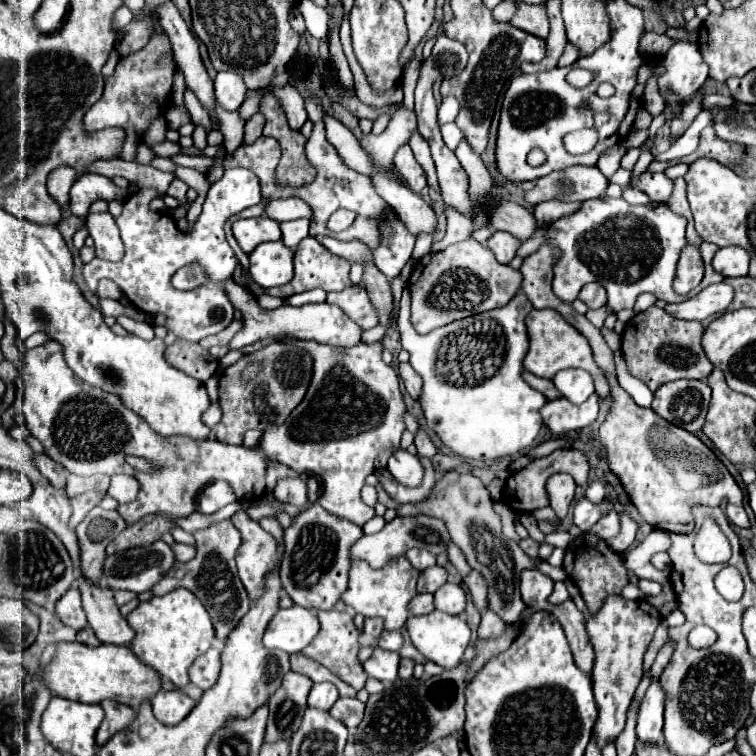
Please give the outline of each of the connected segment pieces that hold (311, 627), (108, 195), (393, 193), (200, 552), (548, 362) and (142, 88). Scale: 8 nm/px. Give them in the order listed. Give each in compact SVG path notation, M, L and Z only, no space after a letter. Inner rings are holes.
M298 605L290 609L278 609L264 633L264 645L268 649L282 649L286 653L302 651L318 633L318 617Z
M84 173L70 189L70 209L74 215L88 215L88 207L98 199L124 201L126 197L128 191L116 187L108 177L98 173Z
M402 105L402 107L394 113L394 117L392 117L392 121L388 123L388 127L384 129L384 133L380 133L380 135L368 133L368 135L362 135L362 139L360 139L360 147L362 147L362 149L370 155L370 159L372 159L374 173L370 175L370 179L372 179L372 185L374 185L376 193L378 193L392 209L396 209L396 213L400 213L400 219L408 225L408 229L412 229L414 235L422 233L424 229L432 229L432 231L434 231L434 227L436 227L436 215L434 215L432 207L430 207L420 195L414 195L414 193L404 185L404 181L400 181L400 175L398 175L398 171L394 169L394 155L396 155L396 151L398 151L404 143L410 141L410 137L412 137L412 133L416 131L416 127L418 127L418 123L416 123L416 113L414 113L412 109L406 109L406 107Z
M230 519L212 523L210 527L196 531L194 539L196 539L196 557L190 559L188 563L176 561L174 567L152 587L152 593L154 593L154 597L160 597L176 587L184 587L184 589L192 591L202 601L206 611L210 613L210 617L214 621L216 637L226 641L228 633L238 625L238 621L250 609L250 599L248 599L246 589L238 577L238 569L236 569L236 561L234 561L234 555L240 547L242 539ZM172 571L184 573L184 577L176 577L176 573L172 573Z
M534 309L528 317L526 317L526 327L528 327L528 337L530 337L530 351L524 357L524 369L544 377L544 379L552 379L558 371L568 369L568 367L580 367L592 373L594 383L596 383L596 395L600 399L608 399L610 397L610 387L604 381L604 377L600 377L600 369L592 359L592 349L588 339L578 333L578 329L574 329L558 311L554 309Z
M160 29L148 41L148 49L140 49L138 53L132 53L132 57L120 59L114 75L106 79L104 95L86 111L84 131L96 133L96 131L102 131L108 127L124 129L126 137L122 143L120 159L134 161L136 145L138 145L142 133L148 129L150 119L164 113L166 101L168 101L170 91L172 91L174 67L176 67L176 61L172 57L172 43L168 39L168 33L164 33Z

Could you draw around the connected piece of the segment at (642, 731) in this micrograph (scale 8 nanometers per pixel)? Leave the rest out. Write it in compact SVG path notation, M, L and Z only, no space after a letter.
M652 683L646 691L646 697L638 711L636 735L642 745L656 745L662 741L662 723L664 723L664 691L660 683Z

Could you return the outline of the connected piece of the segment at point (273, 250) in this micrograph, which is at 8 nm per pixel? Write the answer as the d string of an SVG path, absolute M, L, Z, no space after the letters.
M282 241L260 243L248 257L252 279L264 289L286 285L294 277L294 251Z

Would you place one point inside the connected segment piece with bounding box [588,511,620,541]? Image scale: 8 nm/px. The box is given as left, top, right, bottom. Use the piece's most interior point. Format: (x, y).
(608, 526)

